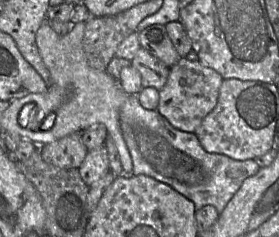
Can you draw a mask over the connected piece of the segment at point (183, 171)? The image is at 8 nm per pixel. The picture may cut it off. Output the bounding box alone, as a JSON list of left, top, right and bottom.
[120,95,260,214]

